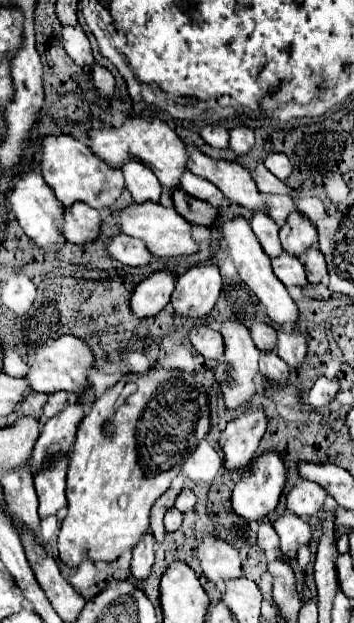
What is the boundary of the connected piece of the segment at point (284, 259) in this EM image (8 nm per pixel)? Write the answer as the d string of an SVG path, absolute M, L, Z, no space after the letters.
M283 251L279 257L273 257L271 263L273 263L275 275L279 277L279 281L283 285L299 285L299 287L307 285L305 269L303 269L303 263L297 255Z

